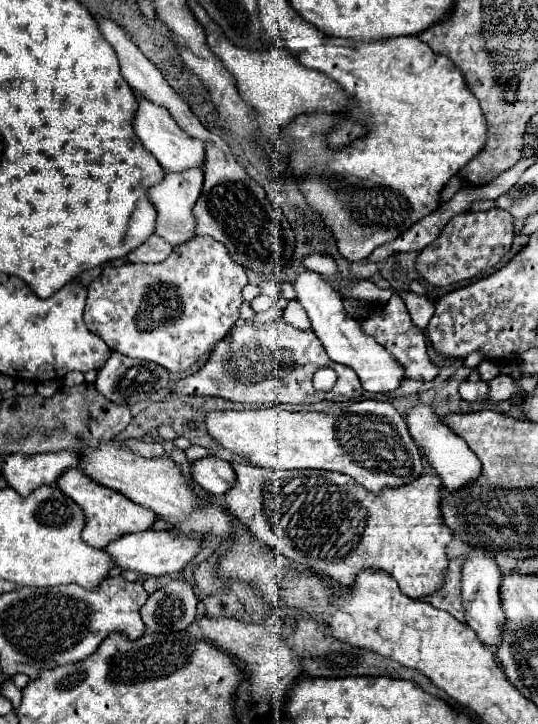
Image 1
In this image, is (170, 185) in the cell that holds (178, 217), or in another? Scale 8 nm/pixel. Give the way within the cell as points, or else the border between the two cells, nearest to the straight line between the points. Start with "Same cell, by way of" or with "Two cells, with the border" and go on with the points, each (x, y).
Same cell, by way of (172, 201)

